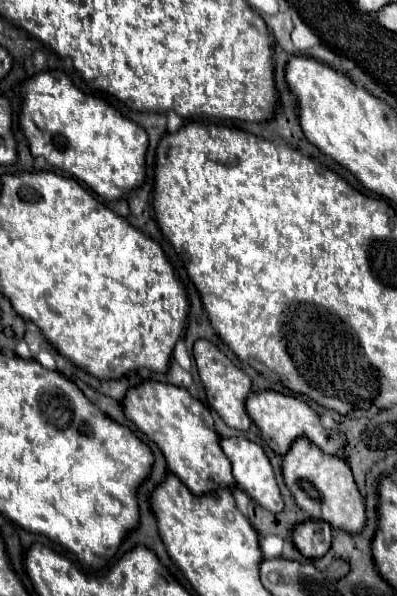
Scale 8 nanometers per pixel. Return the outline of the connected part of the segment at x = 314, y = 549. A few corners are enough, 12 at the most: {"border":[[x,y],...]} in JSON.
{"border":[[299,522],[291,540],[305,558],[323,556],[331,546],[331,526]]}

